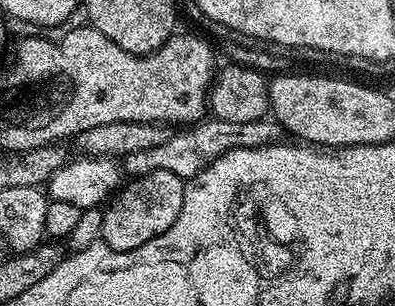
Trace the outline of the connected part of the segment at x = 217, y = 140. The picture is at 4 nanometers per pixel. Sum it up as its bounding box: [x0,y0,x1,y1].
[123,118,283,178]

